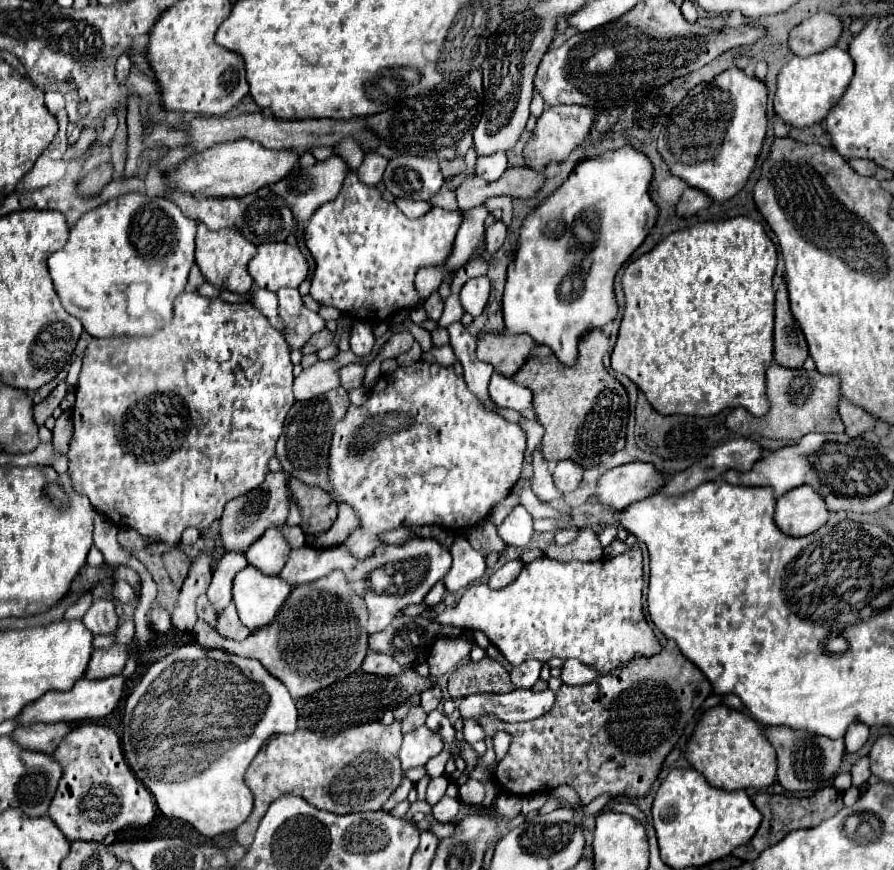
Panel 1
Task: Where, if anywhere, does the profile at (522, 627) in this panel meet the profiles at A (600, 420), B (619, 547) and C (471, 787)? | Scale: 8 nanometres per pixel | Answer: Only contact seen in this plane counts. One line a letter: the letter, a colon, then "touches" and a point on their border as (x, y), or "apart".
A: apart
B: touches (617, 554)
C: apart

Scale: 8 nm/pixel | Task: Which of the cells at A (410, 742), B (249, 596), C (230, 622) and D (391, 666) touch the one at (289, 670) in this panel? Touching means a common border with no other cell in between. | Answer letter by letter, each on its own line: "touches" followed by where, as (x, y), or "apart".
A: apart
B: touches (276, 613)
C: touches (231, 638)
D: touches (364, 659)

